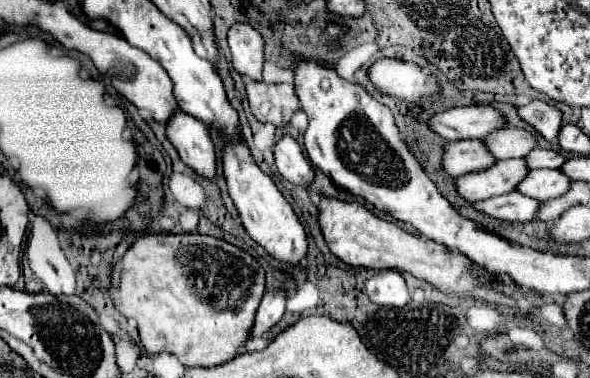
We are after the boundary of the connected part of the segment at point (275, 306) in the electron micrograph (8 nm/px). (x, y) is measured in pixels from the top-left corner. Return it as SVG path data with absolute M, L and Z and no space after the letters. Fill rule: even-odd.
M267 291L263 295L263 301L255 313L255 321L251 327L251 339L261 337L267 329L279 323L279 319L285 313L285 295L283 291Z

